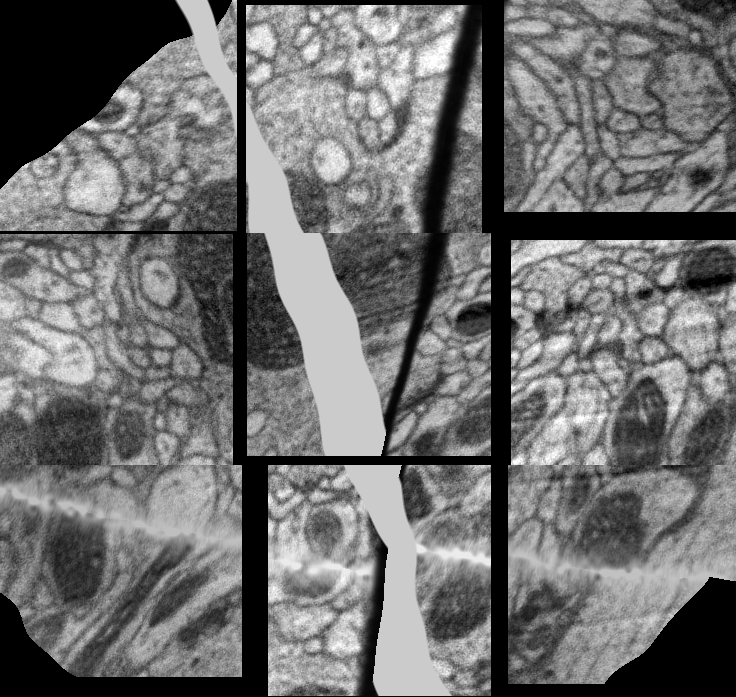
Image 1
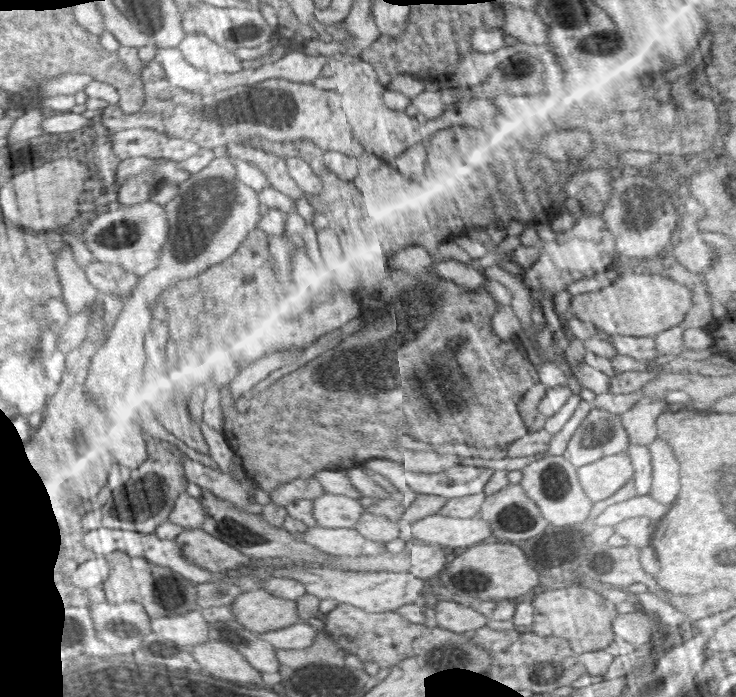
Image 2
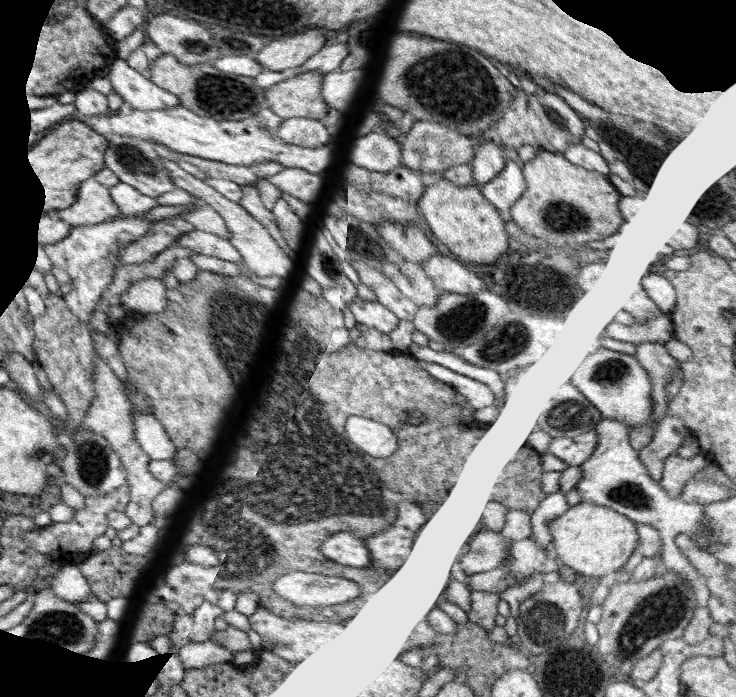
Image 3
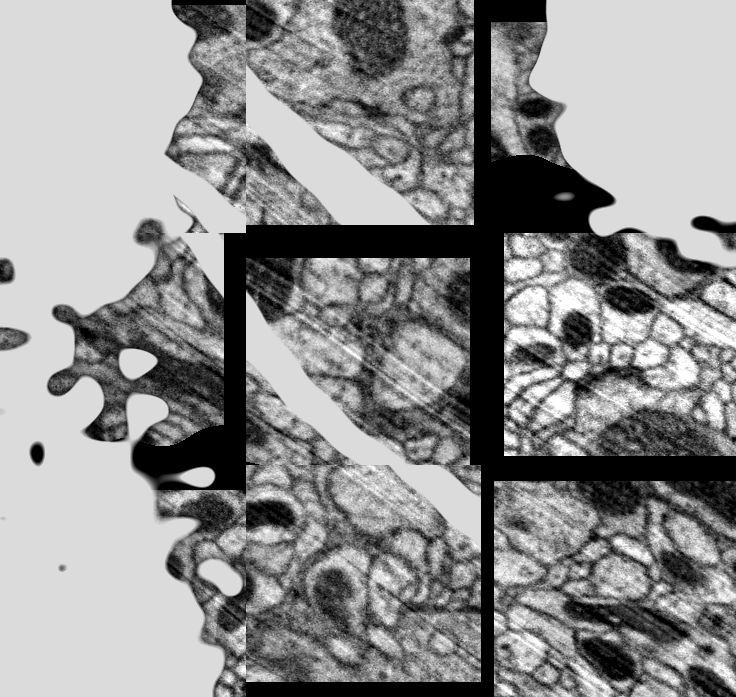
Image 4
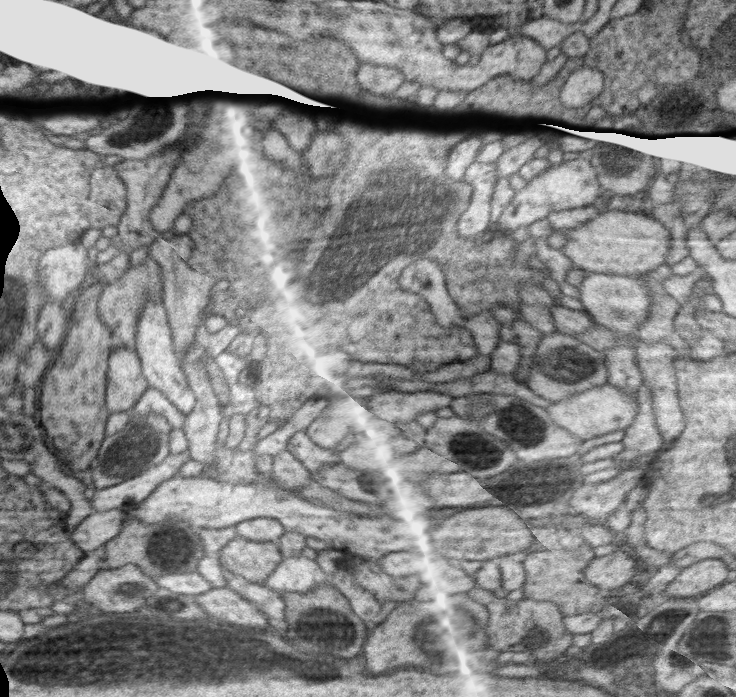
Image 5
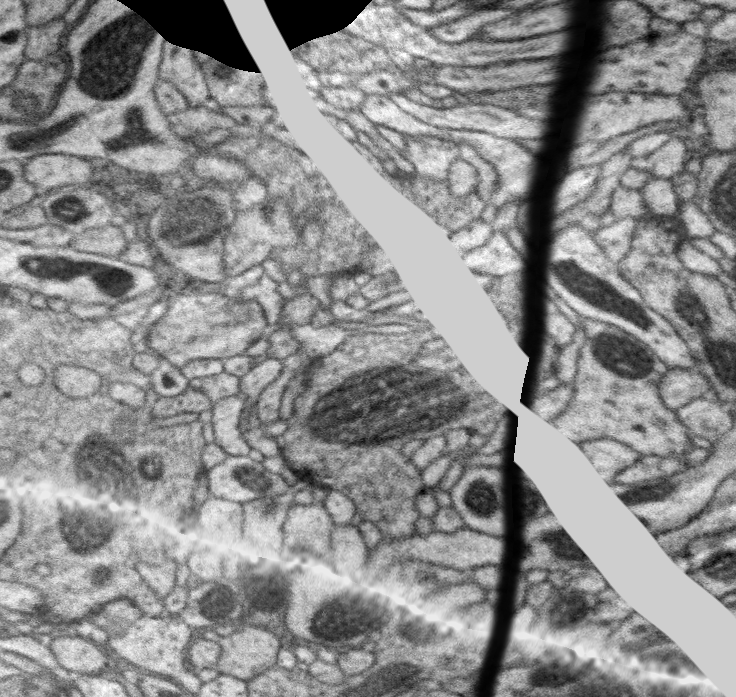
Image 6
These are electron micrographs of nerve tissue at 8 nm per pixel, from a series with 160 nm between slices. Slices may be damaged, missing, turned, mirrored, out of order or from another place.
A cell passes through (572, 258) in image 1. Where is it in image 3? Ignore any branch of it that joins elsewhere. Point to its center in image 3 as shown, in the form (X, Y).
(253, 203)

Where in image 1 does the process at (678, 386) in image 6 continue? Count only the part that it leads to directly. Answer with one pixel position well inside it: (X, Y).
(626, 84)

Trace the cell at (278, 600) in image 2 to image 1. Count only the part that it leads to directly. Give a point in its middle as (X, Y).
(691, 334)

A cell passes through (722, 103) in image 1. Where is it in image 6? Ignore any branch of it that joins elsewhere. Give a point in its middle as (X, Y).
(732, 357)

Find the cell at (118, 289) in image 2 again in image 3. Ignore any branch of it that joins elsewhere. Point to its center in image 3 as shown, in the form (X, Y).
(111, 418)

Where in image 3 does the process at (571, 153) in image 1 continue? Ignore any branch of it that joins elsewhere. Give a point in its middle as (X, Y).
(201, 242)

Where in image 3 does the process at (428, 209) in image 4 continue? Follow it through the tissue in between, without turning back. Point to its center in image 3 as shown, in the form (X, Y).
(612, 478)

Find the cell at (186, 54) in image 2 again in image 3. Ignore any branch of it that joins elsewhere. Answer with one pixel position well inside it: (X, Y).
(70, 585)

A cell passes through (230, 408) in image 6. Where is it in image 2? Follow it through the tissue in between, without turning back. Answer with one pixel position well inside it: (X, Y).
(560, 442)

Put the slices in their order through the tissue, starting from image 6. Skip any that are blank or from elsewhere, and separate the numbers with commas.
6, 4, 2, 5, 3, 1

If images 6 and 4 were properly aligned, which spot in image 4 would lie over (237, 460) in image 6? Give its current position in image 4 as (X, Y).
(536, 365)

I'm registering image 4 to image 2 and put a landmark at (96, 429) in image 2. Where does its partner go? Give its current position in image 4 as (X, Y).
(226, 604)

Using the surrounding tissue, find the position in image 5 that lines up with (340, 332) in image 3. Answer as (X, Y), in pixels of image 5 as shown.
(352, 367)

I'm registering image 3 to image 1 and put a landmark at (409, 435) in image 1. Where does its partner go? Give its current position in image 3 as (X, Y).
(454, 354)

